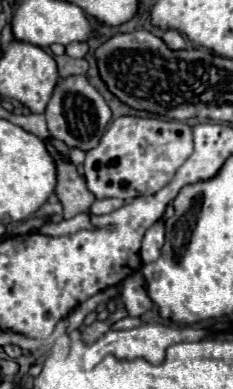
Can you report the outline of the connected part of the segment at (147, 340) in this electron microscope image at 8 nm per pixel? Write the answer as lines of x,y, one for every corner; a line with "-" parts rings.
142,324
138,328
132,330
110,330
106,332
100,340
96,340
94,344
90,344
84,352
84,368
94,368
104,356
114,354
120,360
136,360
136,358
144,358
150,364
160,364
164,360
166,348
170,344
176,342
192,342
192,340
202,340
206,336
208,330
196,330
196,328
168,328
162,324

